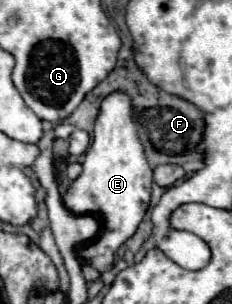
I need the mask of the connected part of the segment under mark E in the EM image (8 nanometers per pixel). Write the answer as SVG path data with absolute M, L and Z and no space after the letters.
M112 92L102 100L94 124L94 142L84 156L84 170L64 194L64 204L68 210L102 218L102 234L92 244L80 250L80 256L98 272L112 268L116 250L136 232L142 216L148 210L152 194L152 168L138 138L132 110L132 100L124 92Z

